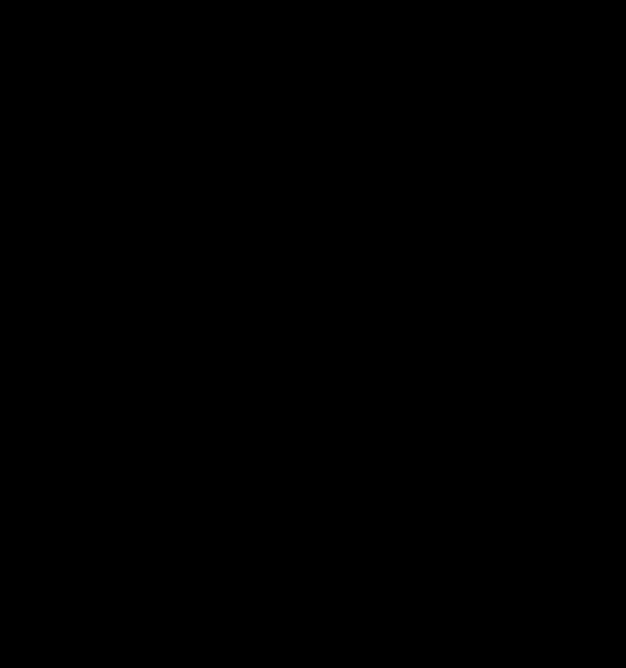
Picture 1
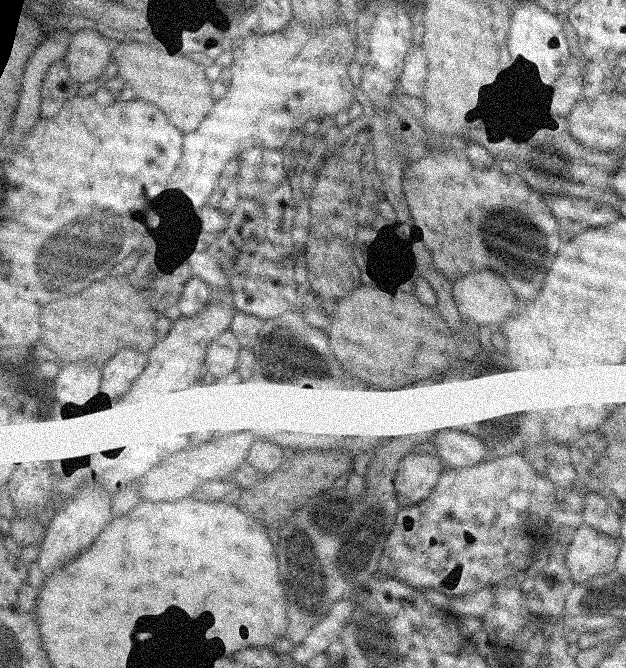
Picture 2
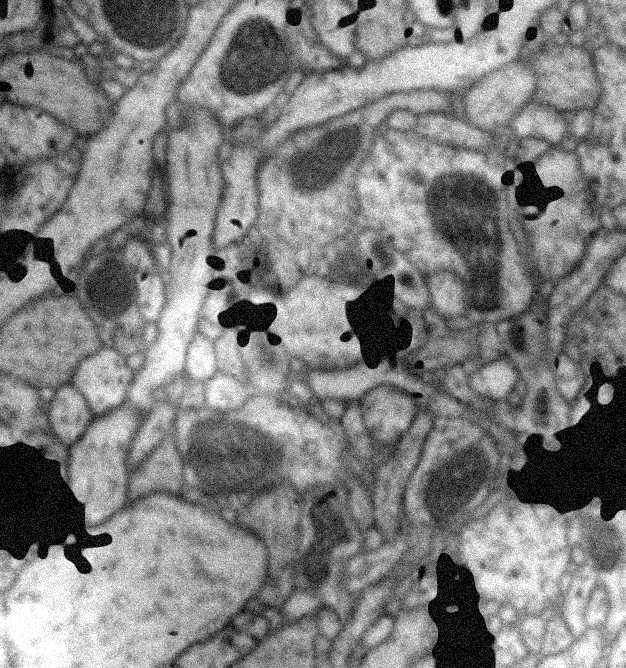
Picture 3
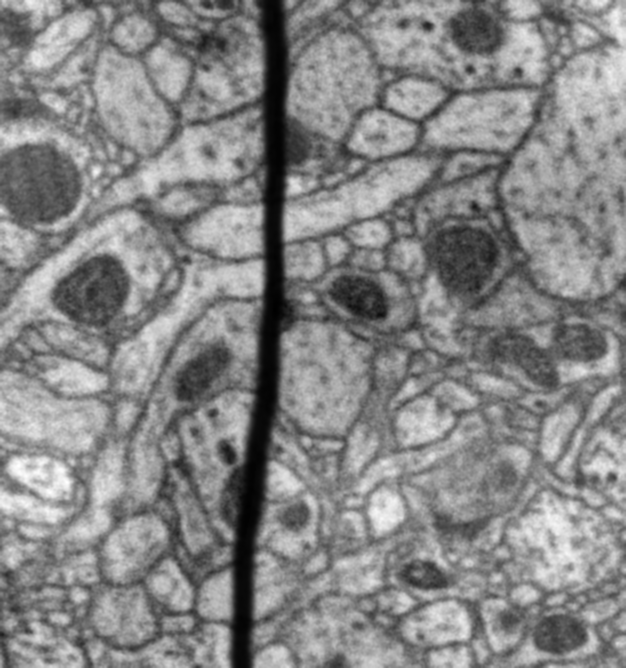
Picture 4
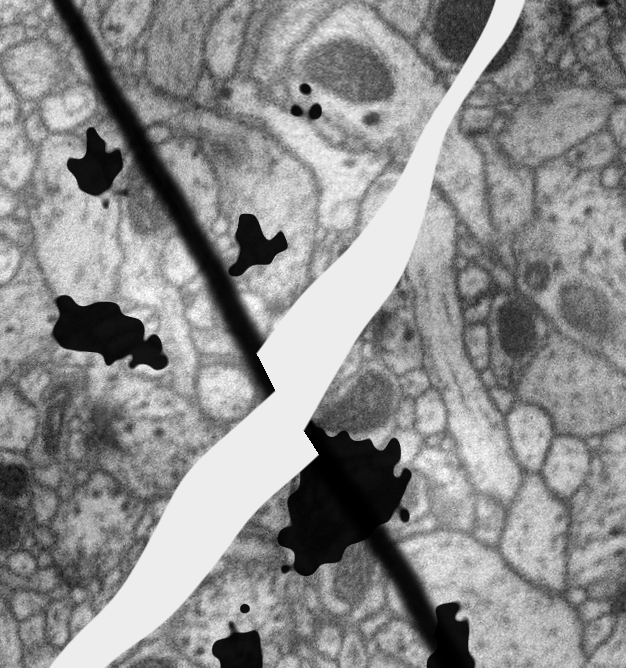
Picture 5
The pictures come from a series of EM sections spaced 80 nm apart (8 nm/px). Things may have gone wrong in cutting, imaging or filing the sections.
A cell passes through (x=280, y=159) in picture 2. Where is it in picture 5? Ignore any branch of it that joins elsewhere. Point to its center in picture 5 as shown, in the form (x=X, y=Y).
(x=426, y=230)

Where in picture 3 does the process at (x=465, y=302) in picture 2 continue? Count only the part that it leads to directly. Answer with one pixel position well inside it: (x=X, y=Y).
(x=447, y=292)

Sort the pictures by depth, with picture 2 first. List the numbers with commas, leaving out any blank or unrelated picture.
2, 5, 4, 3

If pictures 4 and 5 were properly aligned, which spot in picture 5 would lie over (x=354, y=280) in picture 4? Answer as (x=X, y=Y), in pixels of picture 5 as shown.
(x=382, y=396)

